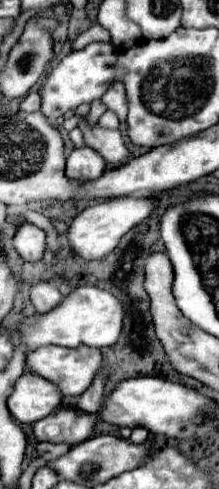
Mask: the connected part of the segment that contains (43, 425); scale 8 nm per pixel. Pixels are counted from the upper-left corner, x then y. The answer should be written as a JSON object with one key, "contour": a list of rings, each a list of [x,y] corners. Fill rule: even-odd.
{"contour":[[[56,409],[52,415],[34,423],[34,435],[38,441],[78,445],[86,441],[94,431],[96,415],[84,415],[76,409]]]}

